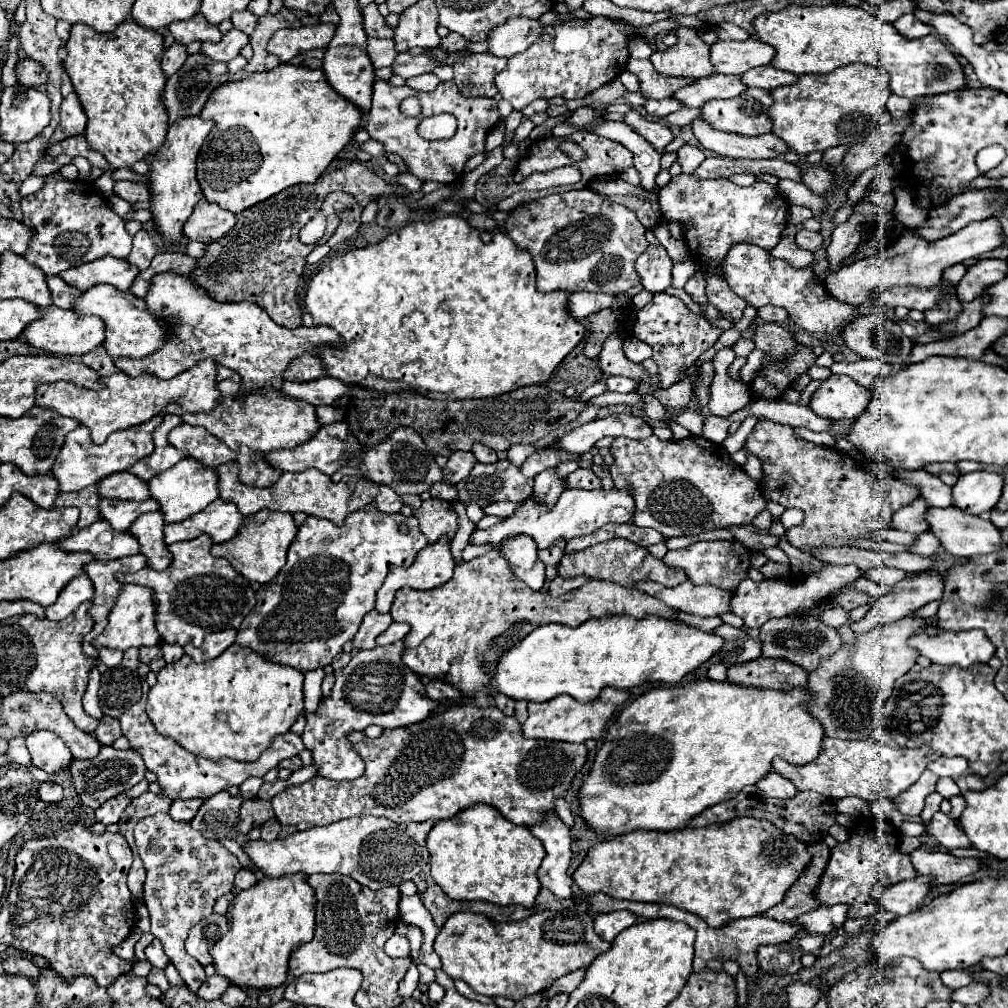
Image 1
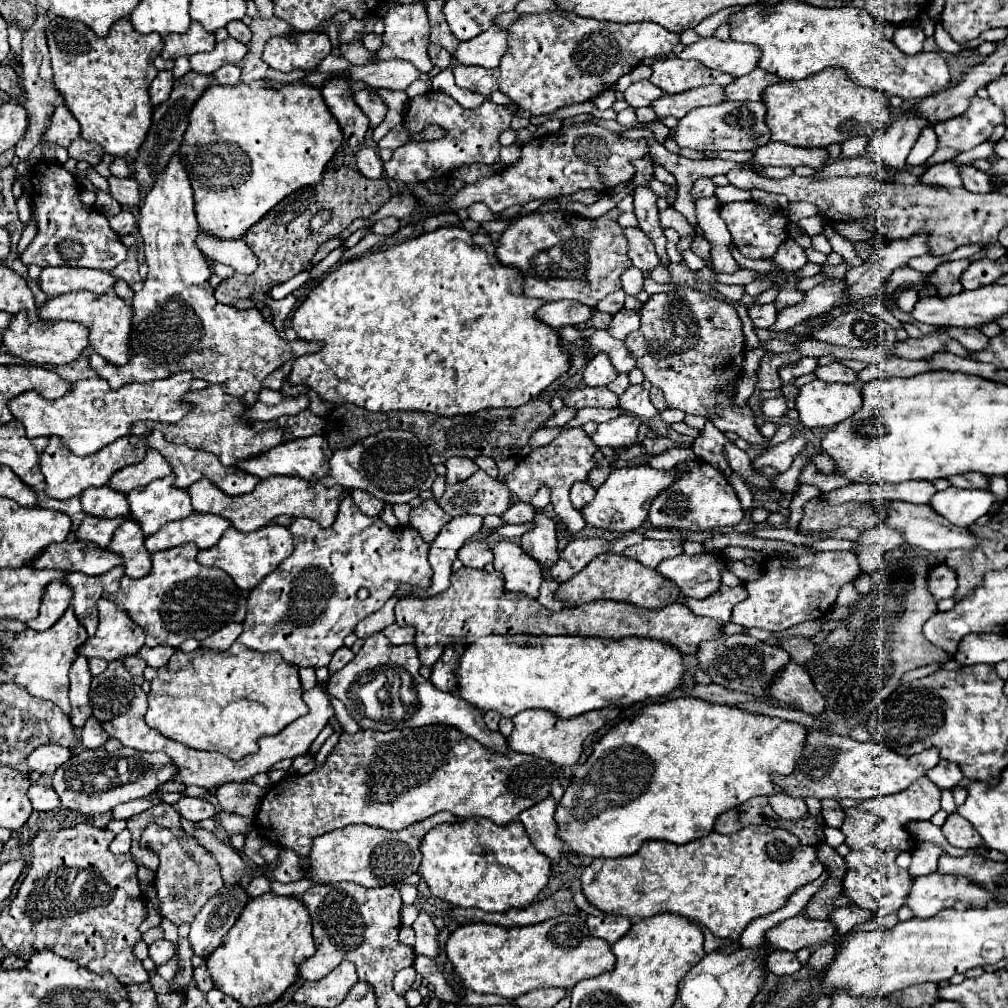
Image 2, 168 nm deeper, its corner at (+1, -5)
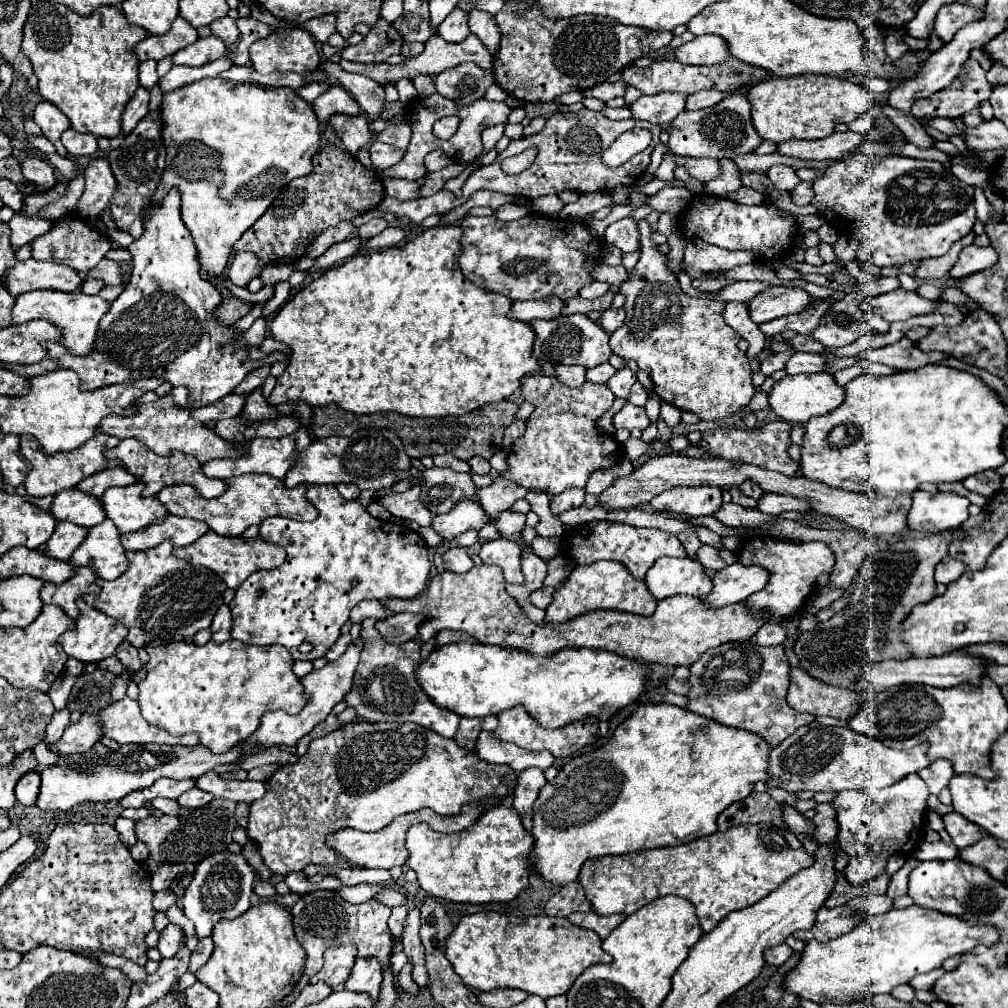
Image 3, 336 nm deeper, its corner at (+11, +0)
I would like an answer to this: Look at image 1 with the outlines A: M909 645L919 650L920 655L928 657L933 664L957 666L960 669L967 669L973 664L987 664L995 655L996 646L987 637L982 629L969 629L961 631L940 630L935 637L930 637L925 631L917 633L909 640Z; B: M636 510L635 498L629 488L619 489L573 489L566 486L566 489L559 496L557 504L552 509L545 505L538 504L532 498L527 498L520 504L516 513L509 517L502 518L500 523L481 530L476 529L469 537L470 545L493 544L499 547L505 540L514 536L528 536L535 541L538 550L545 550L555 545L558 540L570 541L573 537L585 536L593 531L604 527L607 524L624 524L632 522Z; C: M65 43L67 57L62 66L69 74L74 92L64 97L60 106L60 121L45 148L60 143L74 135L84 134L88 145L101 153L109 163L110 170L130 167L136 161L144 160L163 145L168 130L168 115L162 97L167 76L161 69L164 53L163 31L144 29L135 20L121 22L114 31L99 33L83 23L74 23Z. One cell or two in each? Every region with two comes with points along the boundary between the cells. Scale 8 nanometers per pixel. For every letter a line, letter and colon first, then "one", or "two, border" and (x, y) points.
A: one
B: one
C: two, border (75, 92), (86, 117), (84, 133)

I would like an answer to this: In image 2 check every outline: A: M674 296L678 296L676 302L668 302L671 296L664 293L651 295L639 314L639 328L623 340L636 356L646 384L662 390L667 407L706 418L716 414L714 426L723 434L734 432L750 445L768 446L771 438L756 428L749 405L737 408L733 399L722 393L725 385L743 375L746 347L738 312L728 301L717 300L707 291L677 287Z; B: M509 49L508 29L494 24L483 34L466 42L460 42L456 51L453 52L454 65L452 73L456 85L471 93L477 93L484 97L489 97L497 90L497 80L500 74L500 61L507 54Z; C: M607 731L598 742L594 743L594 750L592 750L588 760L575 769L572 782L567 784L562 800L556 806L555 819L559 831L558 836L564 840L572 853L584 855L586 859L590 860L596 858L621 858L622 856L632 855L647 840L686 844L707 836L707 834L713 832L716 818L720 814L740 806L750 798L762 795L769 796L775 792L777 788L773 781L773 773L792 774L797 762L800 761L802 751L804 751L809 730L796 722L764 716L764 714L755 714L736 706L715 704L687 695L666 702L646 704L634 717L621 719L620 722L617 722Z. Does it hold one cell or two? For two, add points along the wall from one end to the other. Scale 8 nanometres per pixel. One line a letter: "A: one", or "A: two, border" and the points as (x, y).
A: one
B: two, border (454, 62), (465, 65), (479, 65), (486, 68), (498, 67)
C: one

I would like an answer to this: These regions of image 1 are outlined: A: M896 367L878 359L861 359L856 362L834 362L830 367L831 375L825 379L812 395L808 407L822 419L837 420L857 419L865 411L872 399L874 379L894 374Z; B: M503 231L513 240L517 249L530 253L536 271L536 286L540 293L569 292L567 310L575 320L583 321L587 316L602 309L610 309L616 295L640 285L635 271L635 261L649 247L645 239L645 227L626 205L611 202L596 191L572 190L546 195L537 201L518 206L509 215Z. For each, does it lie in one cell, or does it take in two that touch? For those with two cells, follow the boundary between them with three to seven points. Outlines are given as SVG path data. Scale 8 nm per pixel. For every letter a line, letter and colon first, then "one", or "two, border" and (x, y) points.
A: two, border (833, 374), (850, 376), (871, 391)
B: two, border (570, 294), (573, 291), (589, 291), (605, 292), (614, 296)

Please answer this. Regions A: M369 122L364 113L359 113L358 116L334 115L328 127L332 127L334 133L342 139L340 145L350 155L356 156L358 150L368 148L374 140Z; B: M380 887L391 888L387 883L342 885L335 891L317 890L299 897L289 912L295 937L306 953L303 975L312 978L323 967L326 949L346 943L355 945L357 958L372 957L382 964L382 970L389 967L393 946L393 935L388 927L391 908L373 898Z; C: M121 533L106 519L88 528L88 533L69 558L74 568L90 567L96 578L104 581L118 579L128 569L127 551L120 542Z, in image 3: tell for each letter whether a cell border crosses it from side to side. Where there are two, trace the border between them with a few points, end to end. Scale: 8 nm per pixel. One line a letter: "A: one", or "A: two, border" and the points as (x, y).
A: one
B: two, border (332, 891), (335, 891), (354, 904), (372, 898)
C: one

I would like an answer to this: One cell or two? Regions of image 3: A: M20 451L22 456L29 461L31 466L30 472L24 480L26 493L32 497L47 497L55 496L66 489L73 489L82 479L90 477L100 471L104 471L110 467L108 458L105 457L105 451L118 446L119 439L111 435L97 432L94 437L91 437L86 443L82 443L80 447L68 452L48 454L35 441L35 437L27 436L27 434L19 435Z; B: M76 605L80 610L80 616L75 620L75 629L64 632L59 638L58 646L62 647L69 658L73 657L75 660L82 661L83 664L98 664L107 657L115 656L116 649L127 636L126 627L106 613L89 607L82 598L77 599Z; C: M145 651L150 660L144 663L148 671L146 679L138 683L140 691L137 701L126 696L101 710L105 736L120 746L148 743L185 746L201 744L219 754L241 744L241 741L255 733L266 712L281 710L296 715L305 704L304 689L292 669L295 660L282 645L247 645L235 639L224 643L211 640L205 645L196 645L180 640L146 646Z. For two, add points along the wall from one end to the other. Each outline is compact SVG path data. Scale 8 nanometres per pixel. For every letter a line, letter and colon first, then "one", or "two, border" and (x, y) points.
A: one
B: one
C: two, border (137, 699), (141, 715), (146, 720), (171, 734), (196, 733), (199, 743)

